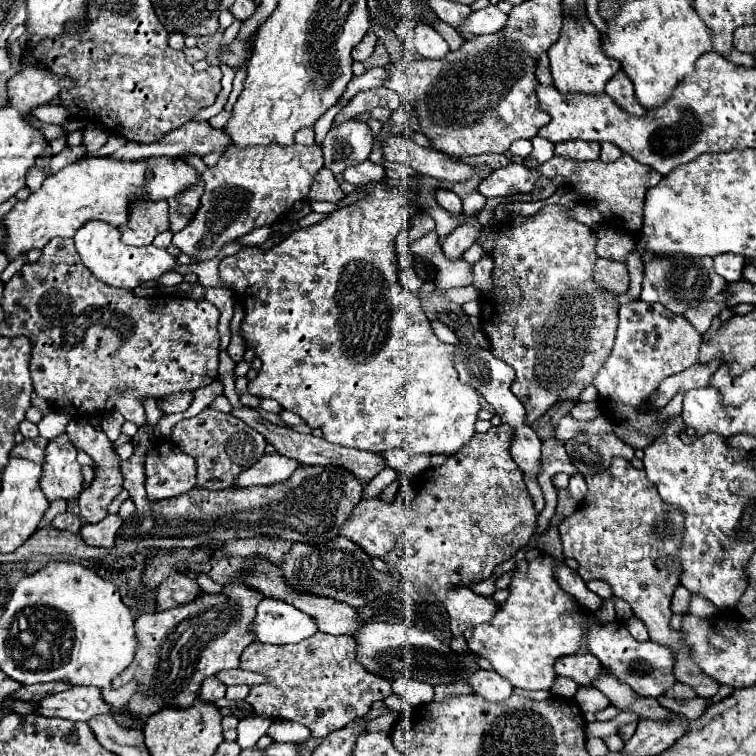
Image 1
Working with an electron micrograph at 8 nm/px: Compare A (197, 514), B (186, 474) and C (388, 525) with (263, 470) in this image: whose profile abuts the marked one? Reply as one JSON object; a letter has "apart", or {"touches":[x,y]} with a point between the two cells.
{"A":{"touches":[268,484]},"B":"apart","C":"apart"}

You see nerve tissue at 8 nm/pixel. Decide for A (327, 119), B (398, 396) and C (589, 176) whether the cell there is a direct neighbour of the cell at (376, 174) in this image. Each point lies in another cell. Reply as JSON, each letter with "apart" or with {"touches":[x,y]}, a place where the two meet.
{"A":"apart","B":{"touches":[371,181]},"C":"apart"}

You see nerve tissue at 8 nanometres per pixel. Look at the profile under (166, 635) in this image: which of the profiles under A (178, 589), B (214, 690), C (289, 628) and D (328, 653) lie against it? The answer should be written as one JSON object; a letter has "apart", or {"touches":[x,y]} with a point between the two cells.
{"A":{"touches":[180,604]},"B":{"touches":[203,681]},"C":{"touches":[253,620]},"D":{"touches":[242,652]}}

